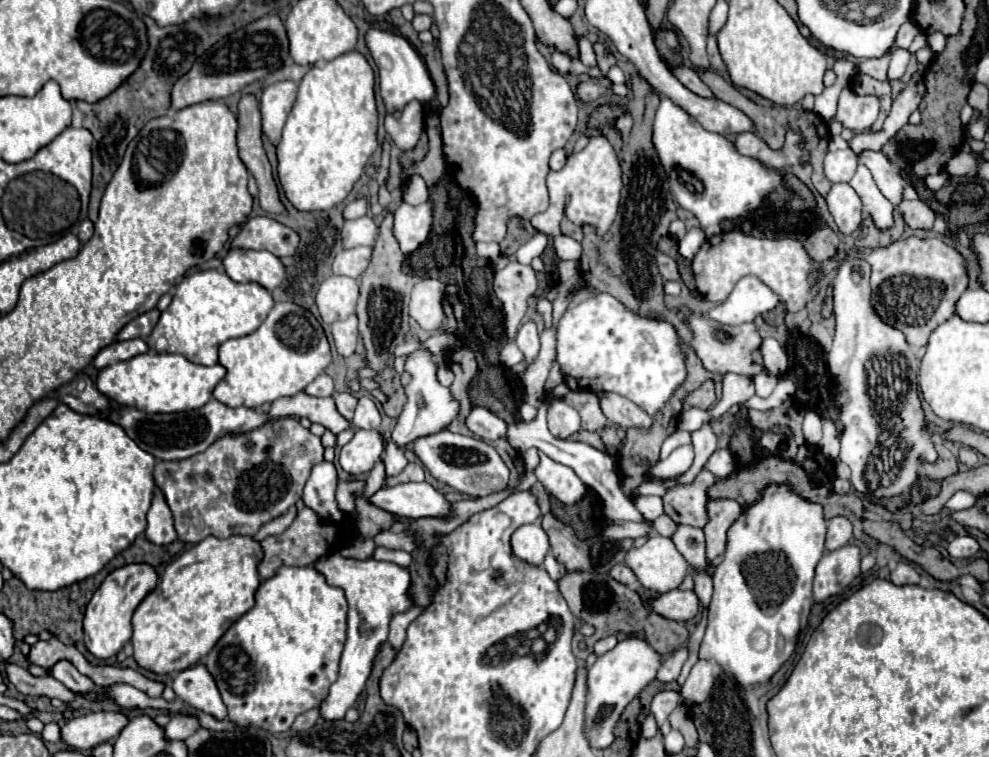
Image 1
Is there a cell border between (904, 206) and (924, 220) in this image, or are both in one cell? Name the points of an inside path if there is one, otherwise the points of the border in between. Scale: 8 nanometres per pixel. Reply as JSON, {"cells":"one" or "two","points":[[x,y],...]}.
{"cells":"one","points":[[915,209]]}

